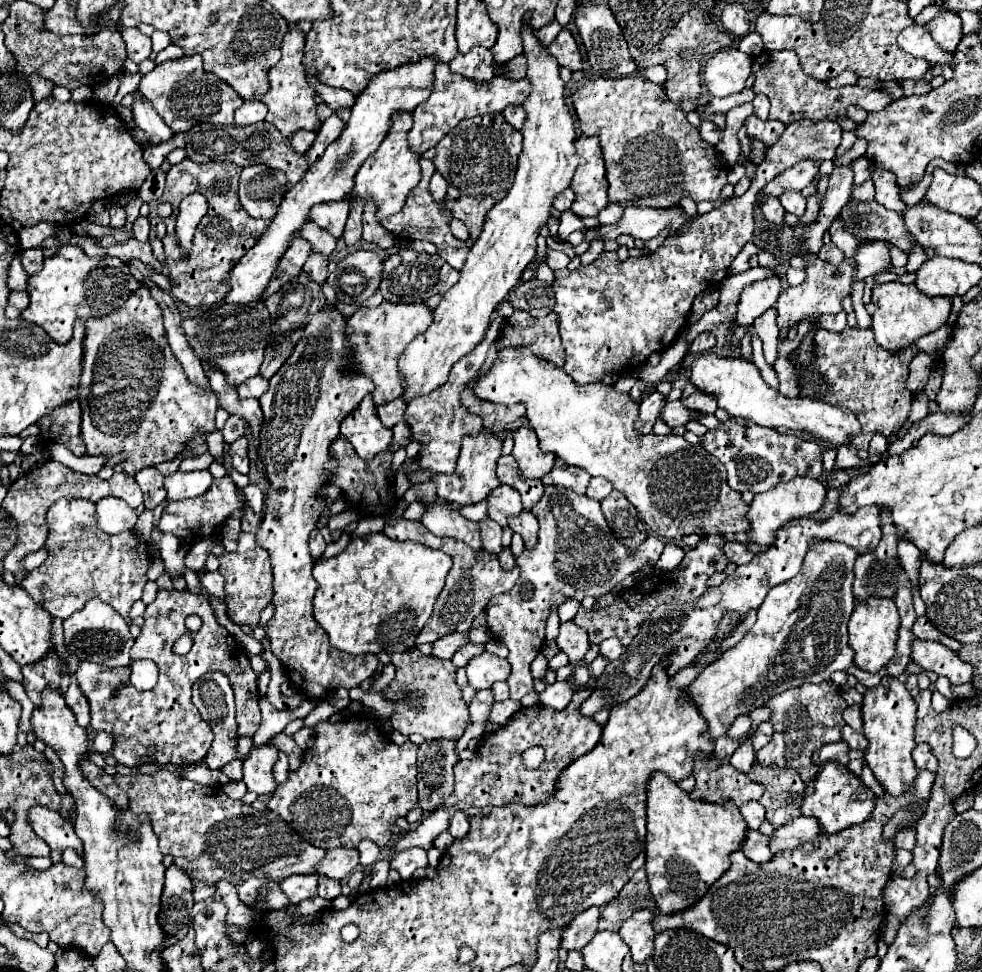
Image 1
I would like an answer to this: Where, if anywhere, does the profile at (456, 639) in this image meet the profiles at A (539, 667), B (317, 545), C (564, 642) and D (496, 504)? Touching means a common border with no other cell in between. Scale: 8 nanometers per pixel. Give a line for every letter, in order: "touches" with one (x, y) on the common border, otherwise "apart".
A: apart
B: apart
C: apart
D: apart

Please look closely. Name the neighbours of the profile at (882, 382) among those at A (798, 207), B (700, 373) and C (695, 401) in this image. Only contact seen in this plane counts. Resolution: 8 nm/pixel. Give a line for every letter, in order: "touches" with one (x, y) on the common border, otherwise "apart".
A: apart
B: touches (848, 410)
C: apart

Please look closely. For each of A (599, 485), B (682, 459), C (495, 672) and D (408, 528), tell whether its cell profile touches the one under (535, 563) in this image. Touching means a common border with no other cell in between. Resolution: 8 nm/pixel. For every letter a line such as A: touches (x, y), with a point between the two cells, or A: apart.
A: touches (592, 498)
B: touches (658, 536)
C: touches (510, 668)
D: touches (504, 591)

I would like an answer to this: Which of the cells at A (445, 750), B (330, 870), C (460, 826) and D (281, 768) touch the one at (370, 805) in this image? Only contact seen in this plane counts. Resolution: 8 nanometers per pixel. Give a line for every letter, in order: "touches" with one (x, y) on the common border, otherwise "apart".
A: touches (417, 793)
B: touches (342, 847)
C: apart
D: touches (285, 780)

